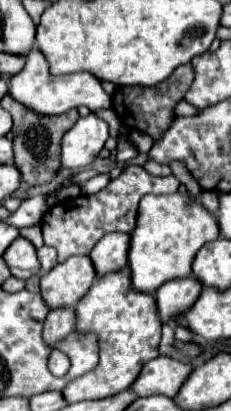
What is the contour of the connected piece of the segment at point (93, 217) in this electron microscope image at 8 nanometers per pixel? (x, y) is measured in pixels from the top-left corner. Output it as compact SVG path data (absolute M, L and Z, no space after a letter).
M128 165L120 173L120 177L112 179L96 195L80 195L76 199L60 201L50 211L46 211L42 217L44 243L58 251L60 263L66 261L70 255L88 255L90 249L98 243L98 239L104 233L112 233L112 231L132 233L134 231L136 217L138 217L138 203L144 195L148 193L168 195L168 193L176 193L178 187L180 187L180 181L174 175L154 177L138 165Z

